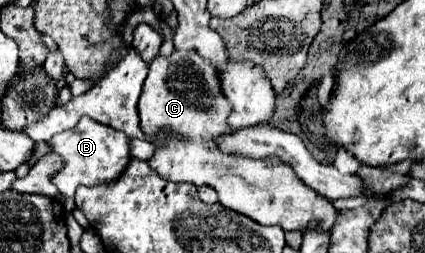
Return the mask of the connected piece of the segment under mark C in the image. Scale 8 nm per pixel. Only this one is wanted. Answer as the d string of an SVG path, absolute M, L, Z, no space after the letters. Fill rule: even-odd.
M175 49L169 57L157 55L155 61L151 61L149 65L149 75L145 79L137 107L141 117L141 129L145 135L153 139L151 143L155 147L155 155L147 163L161 177L171 181L189 181L193 185L211 185L219 193L219 201L227 209L247 215L261 225L279 225L285 231L305 231L305 227L309 227L311 223L311 197L313 197L313 221L319 223L319 231L329 231L337 221L341 209L333 207L331 199L313 193L309 185L303 185L303 181L299 181L299 177L291 173L291 167L283 165L279 157L249 159L249 157L231 157L229 153L219 153L219 145L215 145L211 137L219 137L219 133L235 133L233 129L227 129L231 103L227 101L227 97L223 97L223 91L219 89L219 69L215 69L211 61L199 57L197 53L187 53L187 49L185 51ZM163 129L171 129L171 135L165 139L159 137Z

